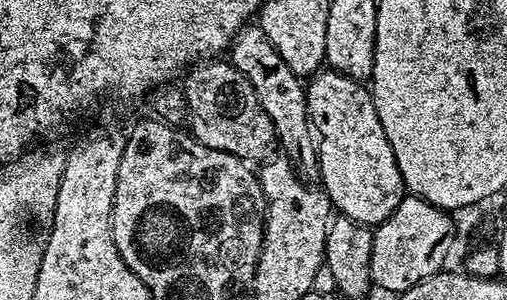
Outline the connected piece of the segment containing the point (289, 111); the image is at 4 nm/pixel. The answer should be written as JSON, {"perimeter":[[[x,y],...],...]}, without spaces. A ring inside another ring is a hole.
{"perimeter":[[[248,24],[240,30],[229,47],[229,61],[237,68],[237,72],[247,77],[249,84],[253,84],[253,92],[257,92],[257,100],[261,100],[261,108],[265,108],[269,120],[273,120],[278,149],[291,161],[295,175],[304,180],[318,179],[319,153],[315,147],[315,136],[311,132],[311,121],[307,115],[307,91],[304,79],[297,77],[293,68],[289,68],[289,64],[285,64],[285,60],[277,56],[277,48],[269,44],[269,36],[265,36],[265,32],[255,24]]]}

